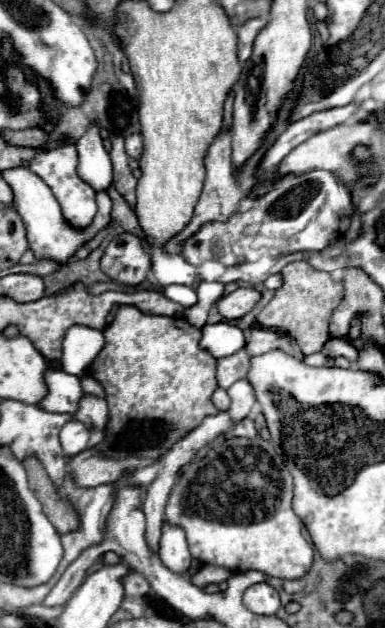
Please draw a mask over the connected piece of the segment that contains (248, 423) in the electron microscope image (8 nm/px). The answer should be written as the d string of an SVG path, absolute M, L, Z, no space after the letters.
M247 417L247 419L243 419L241 423L237 423L235 429L233 429L233 435L235 435L235 437L247 437L247 439L257 437L257 429L255 429L253 419Z

